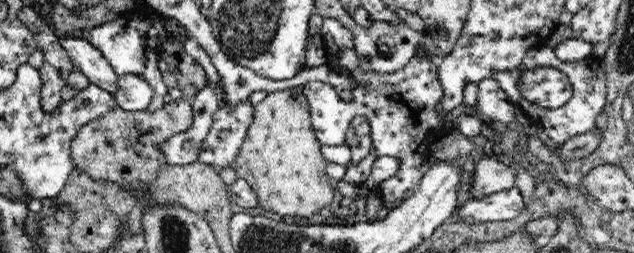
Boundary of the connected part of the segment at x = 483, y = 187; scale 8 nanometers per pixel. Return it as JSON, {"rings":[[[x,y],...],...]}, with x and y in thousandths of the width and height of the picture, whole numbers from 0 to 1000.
{"rings":[[[779,625],[756,628],[751,644],[744,783],[759,783],[774,763],[812,739],[814,692],[809,660]]]}

